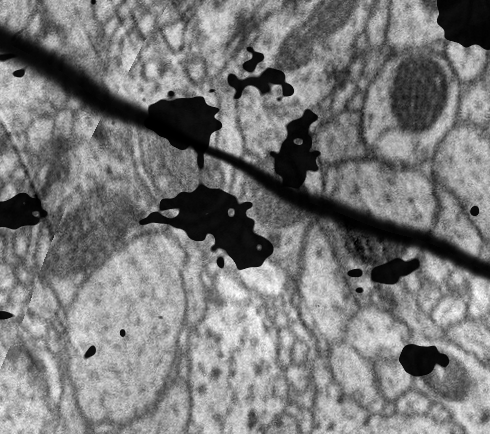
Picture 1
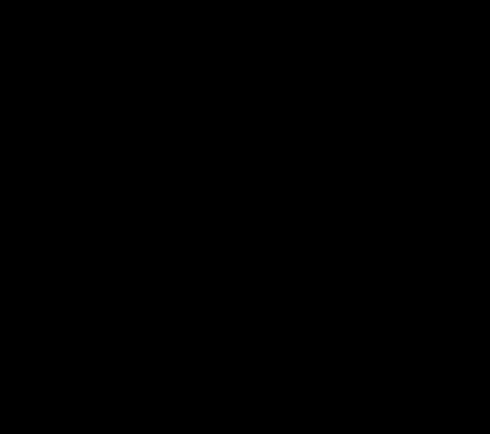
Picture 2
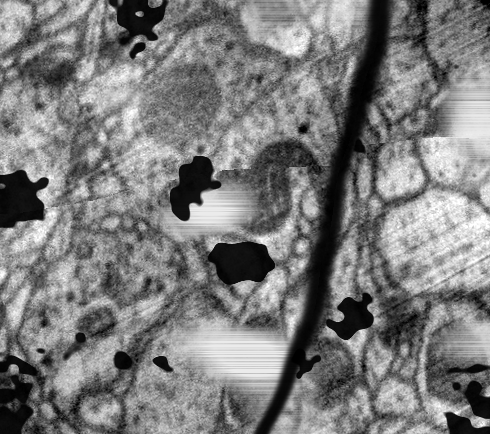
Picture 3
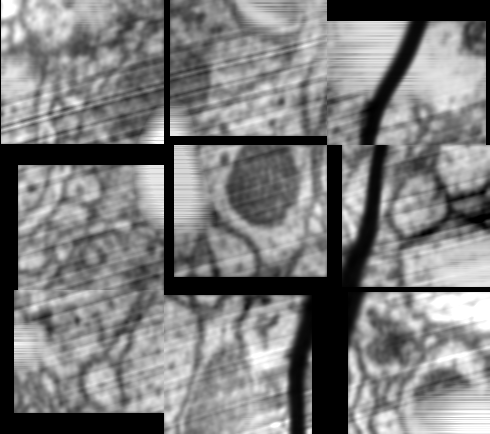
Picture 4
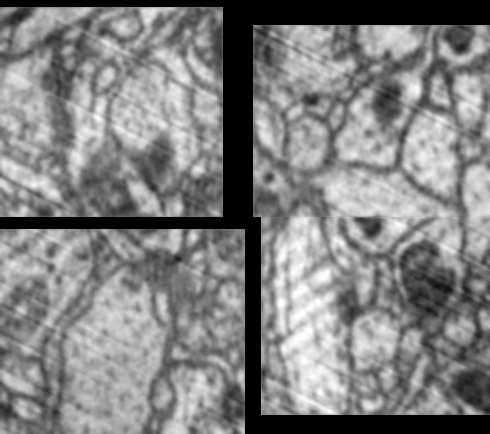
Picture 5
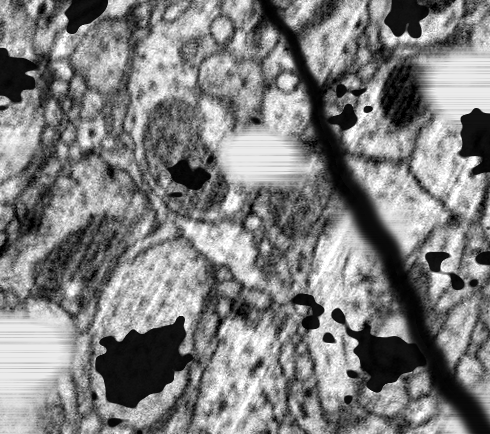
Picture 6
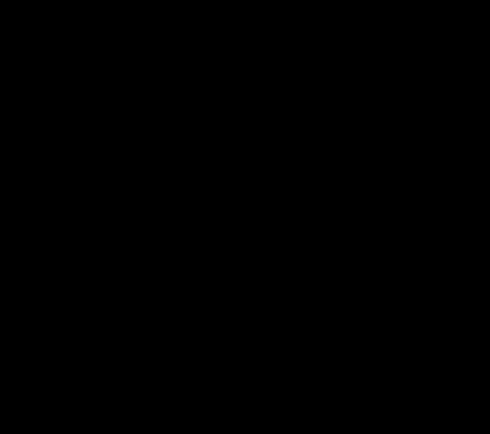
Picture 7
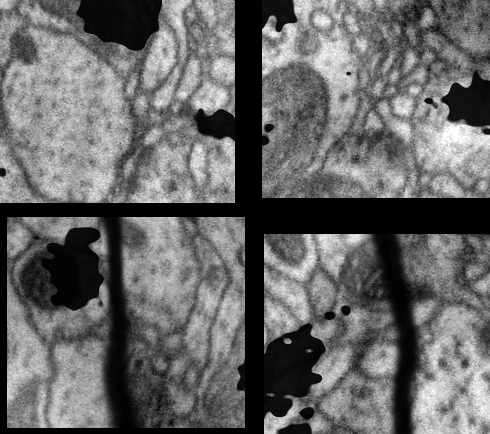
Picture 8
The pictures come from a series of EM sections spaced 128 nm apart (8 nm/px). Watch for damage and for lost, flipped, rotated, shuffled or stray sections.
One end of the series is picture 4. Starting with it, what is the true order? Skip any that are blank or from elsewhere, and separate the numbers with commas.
4, 3, 5, 6, 1, 8

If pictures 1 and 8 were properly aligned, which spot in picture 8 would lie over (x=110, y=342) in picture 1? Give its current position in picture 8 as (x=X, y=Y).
(x=74, y=127)

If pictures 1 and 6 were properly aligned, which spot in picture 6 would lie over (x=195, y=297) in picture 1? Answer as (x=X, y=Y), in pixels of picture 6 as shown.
(x=211, y=305)

